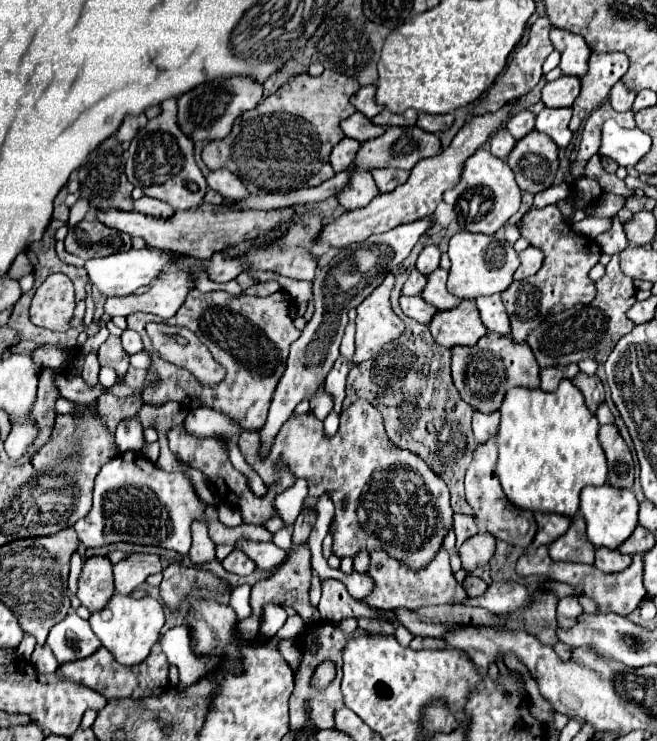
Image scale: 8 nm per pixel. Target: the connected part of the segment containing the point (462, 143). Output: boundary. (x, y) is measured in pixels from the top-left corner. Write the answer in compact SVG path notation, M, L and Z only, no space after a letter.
M510 101L508 105L502 105L496 113L484 113L484 115L472 117L472 121L468 121L456 133L456 137L452 139L452 143L446 149L442 149L432 159L418 161L412 167L410 177L408 177L408 181L404 185L398 185L390 193L376 195L374 201L370 201L362 209L344 211L340 217L324 223L322 229L320 229L320 235L314 241L314 245L326 245L326 247L344 249L344 247L348 247L352 243L366 241L374 233L384 233L384 231L390 231L396 225L404 225L404 223L412 223L412 221L430 217L434 213L434 209L438 207L438 203L442 201L444 191L446 189L452 189L456 185L456 181L460 181L460 173L464 171L464 161L468 157L472 157L472 153L476 153L476 149L480 149L482 145L488 143L488 139L492 137L492 133L498 131L498 127L510 117L510 111L516 105L518 105L518 101Z

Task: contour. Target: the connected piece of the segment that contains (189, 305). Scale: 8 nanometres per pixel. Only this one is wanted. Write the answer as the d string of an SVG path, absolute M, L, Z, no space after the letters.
M198 289L188 293L178 313L168 319L168 325L182 325L196 333L198 339L202 339L202 343L210 349L212 357L218 359L218 363L226 369L224 381L214 387L198 383L192 373L168 361L162 361L152 351L144 325L156 319L160 317L152 313L132 313L128 317L128 329L134 329L142 335L144 351L150 353L152 365L148 367L148 373L156 377L150 385L144 387L142 399L152 405L162 405L166 401L180 401L178 395L184 395L180 403L188 409L196 409L202 405L212 407L236 419L242 429L260 429L266 421L272 393L280 377L284 375L288 349L300 337L300 331L294 327L294 319L290 317L290 295L286 291L276 291L268 297L250 297L246 293L242 293L240 297L232 297L224 291L200 293Z

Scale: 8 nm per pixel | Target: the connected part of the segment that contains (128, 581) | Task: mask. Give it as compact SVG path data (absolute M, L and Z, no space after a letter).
M130 553L114 565L116 591L122 593L122 595L128 595L132 589L140 587L146 581L148 575L160 573L160 571L162 571L160 555Z

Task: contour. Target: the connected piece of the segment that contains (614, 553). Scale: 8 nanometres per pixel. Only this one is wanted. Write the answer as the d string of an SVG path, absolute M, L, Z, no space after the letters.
M596 549L596 561L594 565L604 573L618 573L624 571L630 565L632 557L622 555L618 549Z

